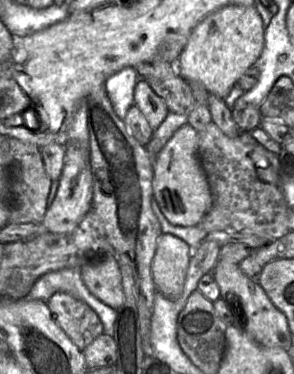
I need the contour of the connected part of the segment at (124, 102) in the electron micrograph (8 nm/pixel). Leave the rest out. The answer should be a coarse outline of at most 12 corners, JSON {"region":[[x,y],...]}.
{"region":[[127,66],[105,82],[113,110],[124,119],[139,75]]}

